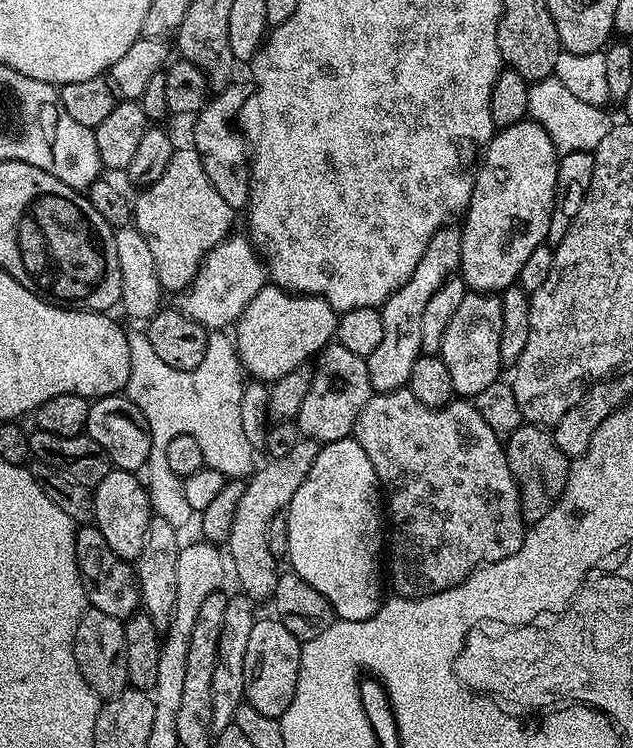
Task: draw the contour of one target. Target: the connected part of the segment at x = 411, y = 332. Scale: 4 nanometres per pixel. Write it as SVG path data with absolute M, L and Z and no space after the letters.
M454 226L439 228L430 238L426 250L422 250L422 258L418 258L418 266L414 266L414 274L398 290L390 294L390 298L380 308L382 314L382 343L374 354L367 356L368 373L373 393L393 392L405 387L410 378L410 370L414 370L414 362L420 355L422 346L422 313L426 310L426 302L434 298L434 290L442 286L451 276L457 275L462 258L460 245L460 228Z

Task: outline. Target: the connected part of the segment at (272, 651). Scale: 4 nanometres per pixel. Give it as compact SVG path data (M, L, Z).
M278 618L272 620L257 619L250 630L250 639L246 645L246 682L244 698L254 710L266 714L266 718L279 720L286 714L290 702L294 702L294 694L298 686L298 670L300 669L300 649L302 641Z

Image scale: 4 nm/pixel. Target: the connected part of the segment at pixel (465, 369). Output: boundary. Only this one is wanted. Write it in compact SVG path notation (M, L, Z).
M465 291L462 303L450 322L446 322L446 334L442 334L442 346L438 355L450 370L450 382L454 382L456 396L475 398L494 381L501 379L502 365L502 302L491 292Z

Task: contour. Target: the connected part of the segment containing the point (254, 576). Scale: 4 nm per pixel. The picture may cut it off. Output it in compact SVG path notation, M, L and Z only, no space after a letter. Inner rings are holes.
M302 438L298 446L290 450L290 454L282 454L282 458L277 460L269 459L268 464L261 468L259 465L247 477L242 502L238 502L234 526L230 526L230 538L226 541L226 556L231 571L232 568L236 571L236 576L244 587L241 588L243 595L253 601L267 601L276 588L278 567L276 568L276 560L272 557L272 548L268 545L268 531L272 528L272 519L287 509L294 494L298 494L298 486L306 482L306 474L310 474L310 466L314 466L314 458L318 458L321 447L319 440Z

